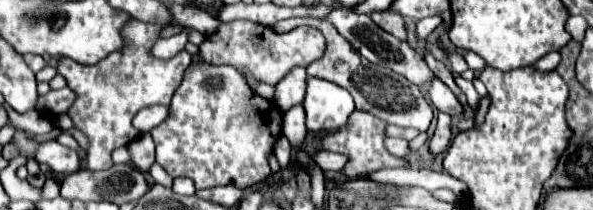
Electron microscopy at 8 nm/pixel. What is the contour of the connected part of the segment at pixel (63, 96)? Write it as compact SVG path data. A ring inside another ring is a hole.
M68 87L60 90L50 90L48 94L39 96L37 111L46 111L52 114L67 113L76 94Z

